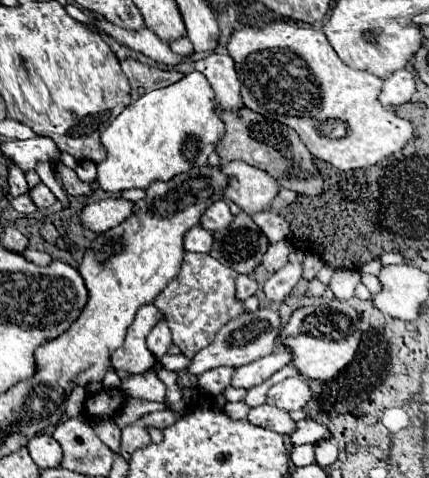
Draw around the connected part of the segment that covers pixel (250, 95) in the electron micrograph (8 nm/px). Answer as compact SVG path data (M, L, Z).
M271 23L263 29L241 27L229 37L227 49L241 79L245 107L293 127L313 157L319 157L341 171L371 167L383 157L397 153L407 141L413 139L413 123L395 115L393 107L379 103L383 79L371 75L369 71L347 67L317 27L301 29L289 23Z

